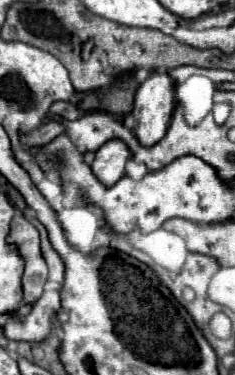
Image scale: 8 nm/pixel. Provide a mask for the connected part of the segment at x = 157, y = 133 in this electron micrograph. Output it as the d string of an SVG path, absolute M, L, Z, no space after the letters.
M151 72L135 92L135 136L141 146L155 146L167 132L175 110L175 84L165 72Z

